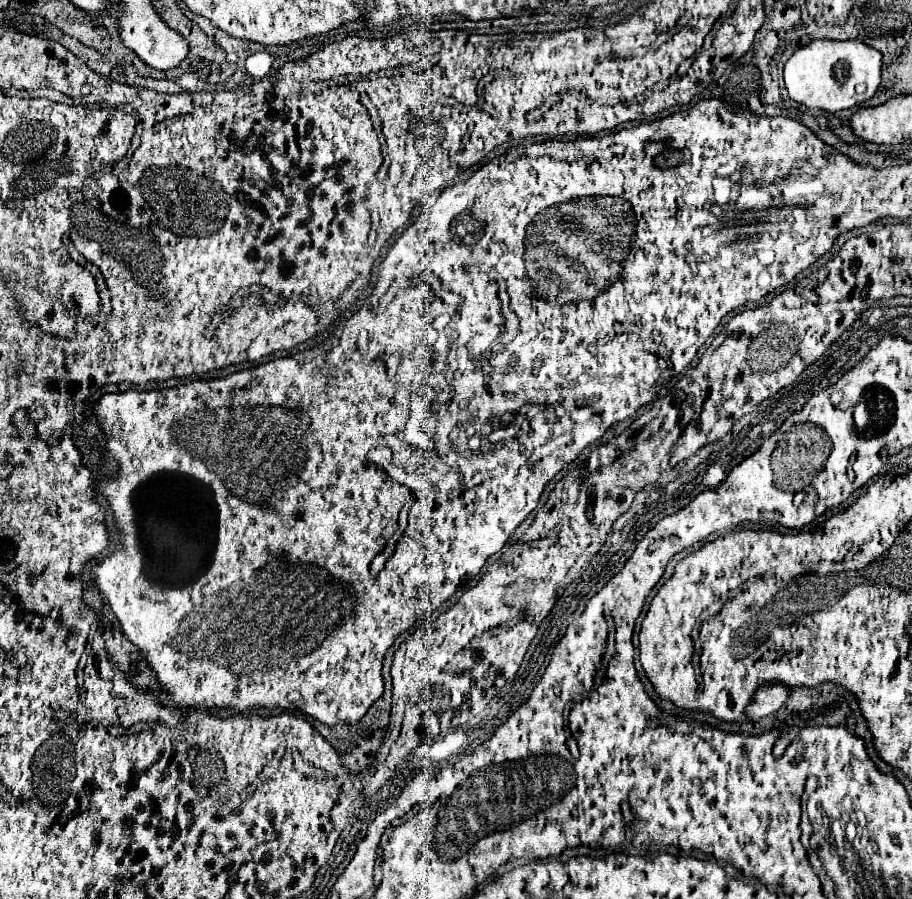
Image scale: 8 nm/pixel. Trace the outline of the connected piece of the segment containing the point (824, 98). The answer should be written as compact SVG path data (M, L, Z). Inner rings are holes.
M813 41L805 47L799 47L793 57L785 63L785 87L787 93L793 101L807 105L807 107L815 107L815 109L823 109L829 113L837 113L843 109L851 109L855 105L861 105L863 101L869 101L881 81L881 53L869 45L865 45L863 41Z

